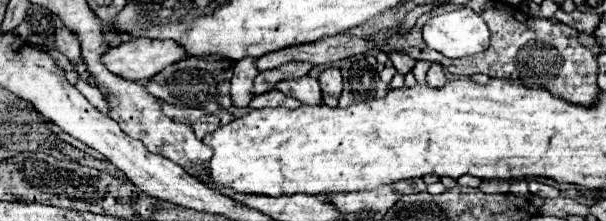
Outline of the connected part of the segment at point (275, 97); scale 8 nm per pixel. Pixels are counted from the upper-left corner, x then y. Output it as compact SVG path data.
M270 90L266 94L260 94L260 96L254 96L252 102L250 102L250 108L278 108L278 106L284 106L284 108L298 108L300 102L296 98L290 98L278 90Z

